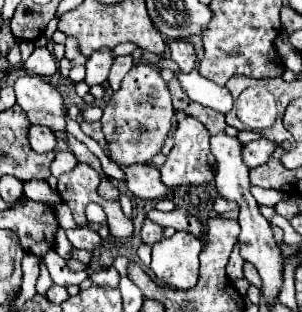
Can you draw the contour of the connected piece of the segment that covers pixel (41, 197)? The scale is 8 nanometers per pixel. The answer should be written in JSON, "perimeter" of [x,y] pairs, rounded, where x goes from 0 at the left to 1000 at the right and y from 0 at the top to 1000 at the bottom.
{"perimeter":[[[96,577],[96,583],[83,583],[76,622],[83,622],[89,635],[103,635],[103,641],[156,647],[162,660],[182,660],[182,654],[202,647],[195,622],[175,615],[149,577]]]}

